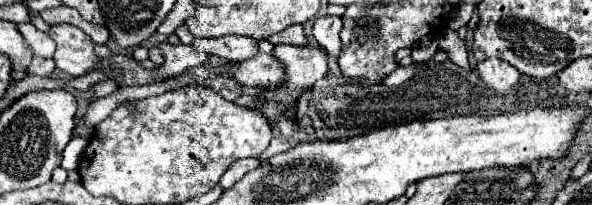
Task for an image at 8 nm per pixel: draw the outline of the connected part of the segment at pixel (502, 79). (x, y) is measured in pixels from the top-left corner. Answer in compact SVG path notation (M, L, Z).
M487 59L477 63L479 77L495 95L505 95L519 79L519 71L501 59Z

